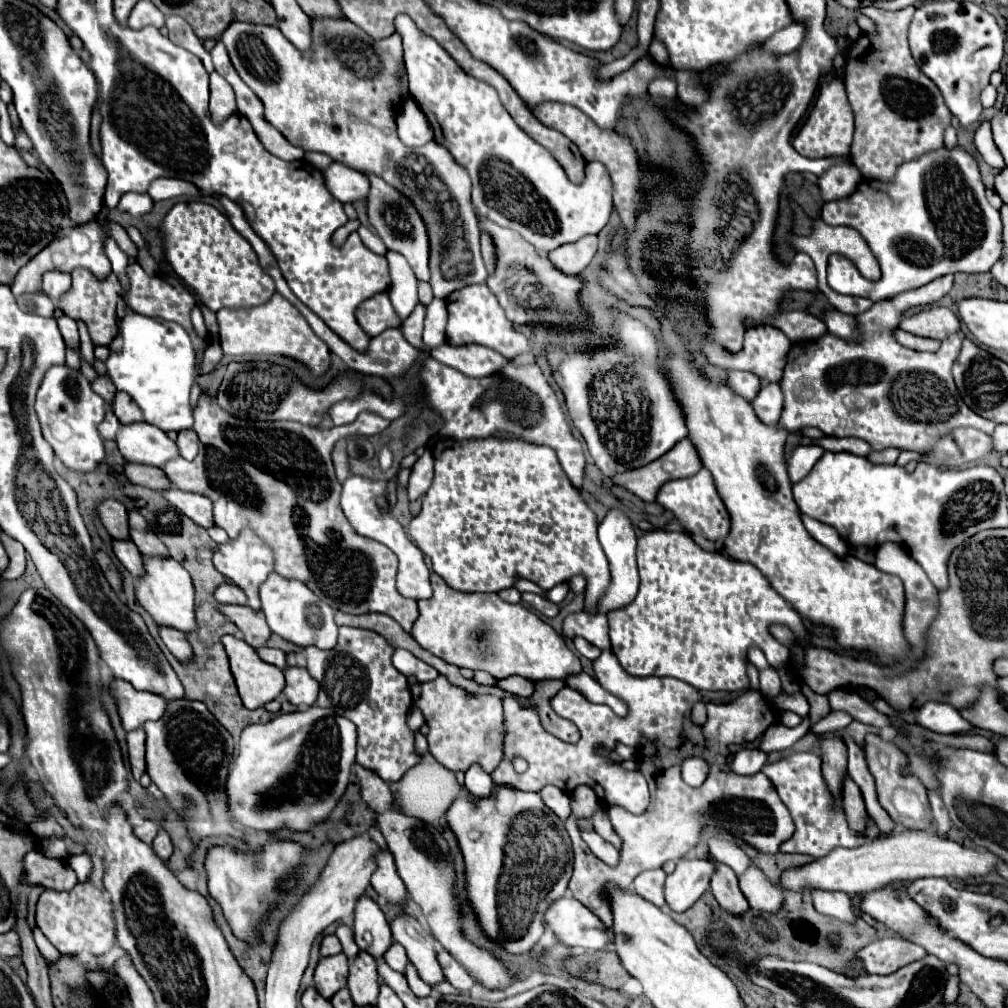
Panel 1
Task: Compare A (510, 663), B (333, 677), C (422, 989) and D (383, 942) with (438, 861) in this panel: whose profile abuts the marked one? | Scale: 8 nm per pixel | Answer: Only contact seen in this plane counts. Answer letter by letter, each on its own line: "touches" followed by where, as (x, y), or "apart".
A: apart
B: touches (373, 772)
C: apart
D: apart

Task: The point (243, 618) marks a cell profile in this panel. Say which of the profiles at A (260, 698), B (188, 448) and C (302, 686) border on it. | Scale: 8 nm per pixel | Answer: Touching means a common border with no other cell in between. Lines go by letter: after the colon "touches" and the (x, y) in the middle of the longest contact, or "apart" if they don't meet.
A: touches (247, 642)
B: apart
C: apart

